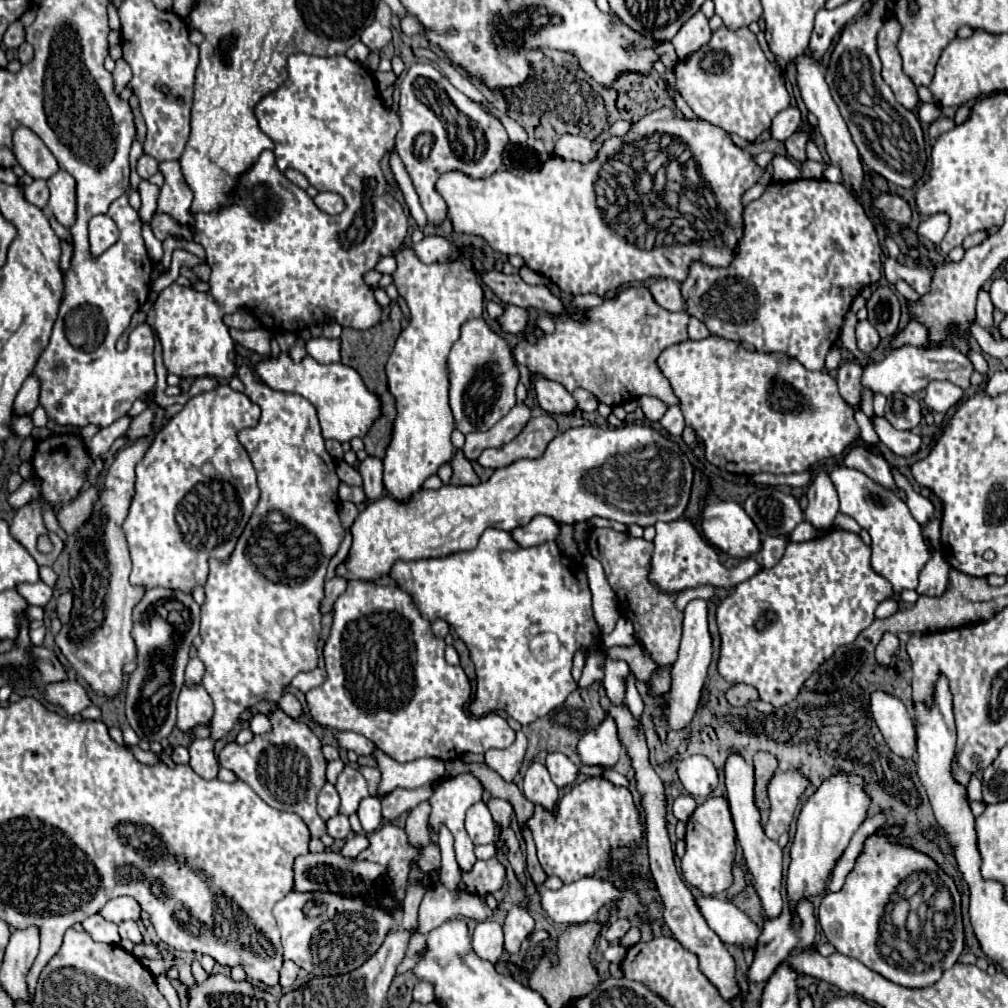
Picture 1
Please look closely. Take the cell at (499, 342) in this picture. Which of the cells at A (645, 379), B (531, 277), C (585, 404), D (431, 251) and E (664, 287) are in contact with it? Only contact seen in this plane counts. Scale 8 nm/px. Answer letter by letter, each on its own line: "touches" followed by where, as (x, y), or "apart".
A: touches (513, 358)
B: apart
C: apart
D: apart
E: apart

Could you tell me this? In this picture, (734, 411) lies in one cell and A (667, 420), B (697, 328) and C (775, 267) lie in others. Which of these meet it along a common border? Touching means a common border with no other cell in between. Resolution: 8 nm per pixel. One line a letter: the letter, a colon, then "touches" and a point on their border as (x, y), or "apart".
A: touches (682, 414)
B: touches (699, 339)
C: touches (767, 353)

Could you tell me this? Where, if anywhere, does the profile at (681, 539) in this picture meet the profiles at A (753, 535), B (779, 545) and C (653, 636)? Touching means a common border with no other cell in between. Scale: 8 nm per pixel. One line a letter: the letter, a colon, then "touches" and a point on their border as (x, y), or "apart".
A: touches (708, 541)
B: touches (757, 562)
C: touches (648, 573)

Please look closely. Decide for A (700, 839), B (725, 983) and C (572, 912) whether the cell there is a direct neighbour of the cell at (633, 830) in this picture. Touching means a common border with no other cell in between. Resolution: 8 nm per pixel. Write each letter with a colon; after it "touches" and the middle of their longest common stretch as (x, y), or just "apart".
A: apart
B: touches (644, 831)
C: touches (578, 879)

